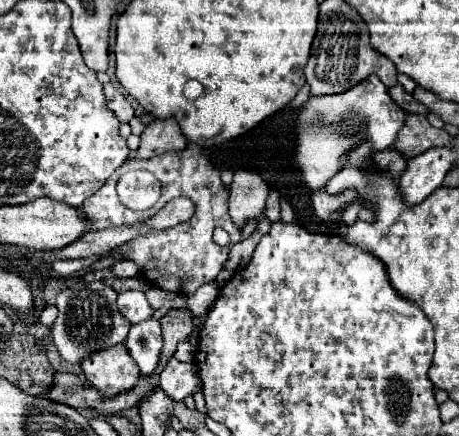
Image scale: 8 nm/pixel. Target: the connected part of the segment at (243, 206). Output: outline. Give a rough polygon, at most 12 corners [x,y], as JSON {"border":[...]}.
{"border":[[236,171],[228,211],[236,227],[258,219],[268,185],[254,171]]}

